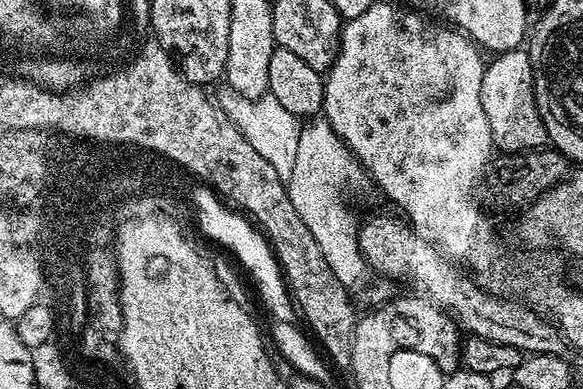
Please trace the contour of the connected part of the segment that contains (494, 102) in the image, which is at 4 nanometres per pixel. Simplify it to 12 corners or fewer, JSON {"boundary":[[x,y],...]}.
{"boundary":[[500,52],[481,78],[491,142],[503,154],[548,143],[531,54]]}

